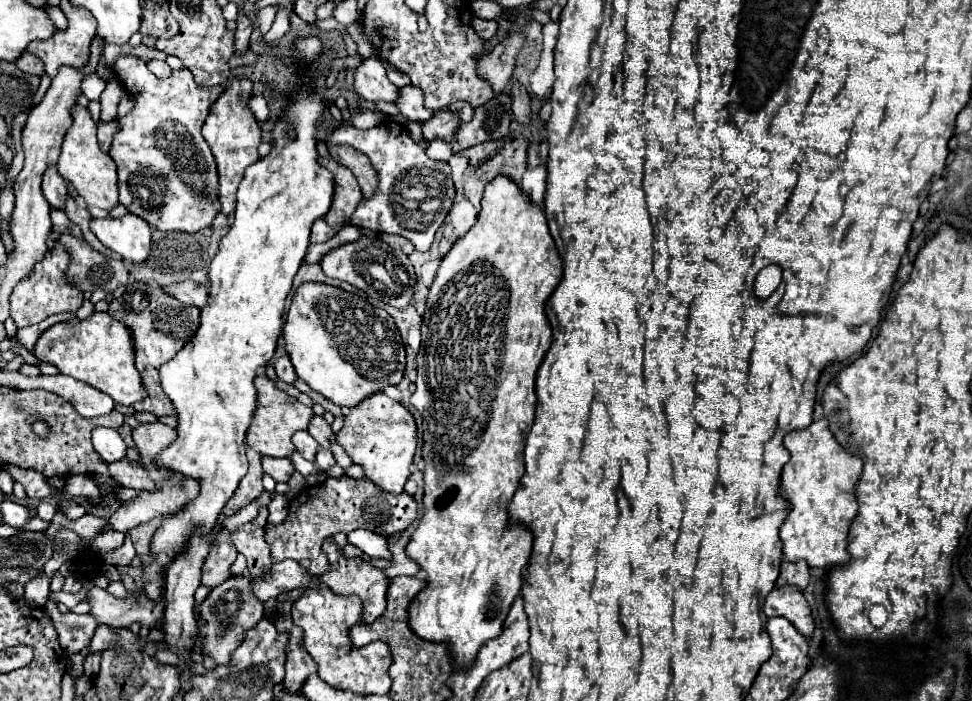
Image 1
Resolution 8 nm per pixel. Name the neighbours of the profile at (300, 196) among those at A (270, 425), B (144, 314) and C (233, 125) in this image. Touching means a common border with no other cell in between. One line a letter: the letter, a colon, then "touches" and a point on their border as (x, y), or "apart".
A: touches (255, 410)
B: touches (170, 360)
C: touches (240, 183)

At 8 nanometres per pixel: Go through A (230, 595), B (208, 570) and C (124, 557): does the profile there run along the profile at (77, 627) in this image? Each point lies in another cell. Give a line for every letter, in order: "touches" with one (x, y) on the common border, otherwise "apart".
A: apart
B: apart
C: apart

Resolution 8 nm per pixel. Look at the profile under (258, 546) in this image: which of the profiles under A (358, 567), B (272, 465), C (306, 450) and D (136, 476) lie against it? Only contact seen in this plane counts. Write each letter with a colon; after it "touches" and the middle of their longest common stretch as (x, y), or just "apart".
A: apart
B: apart
C: apart
D: apart

